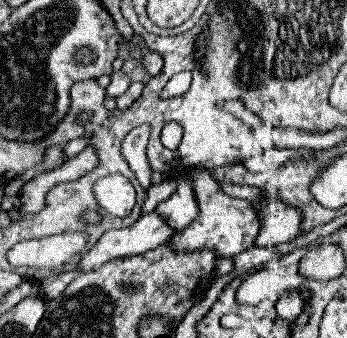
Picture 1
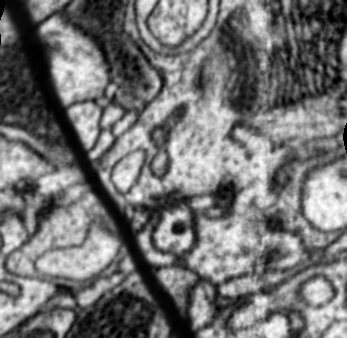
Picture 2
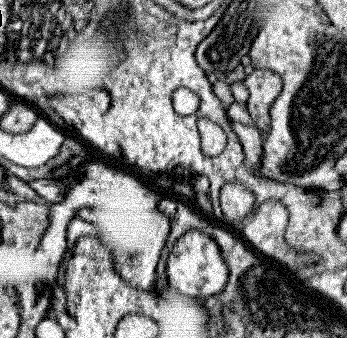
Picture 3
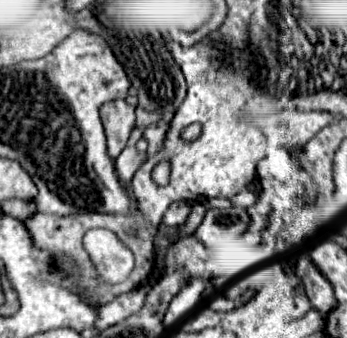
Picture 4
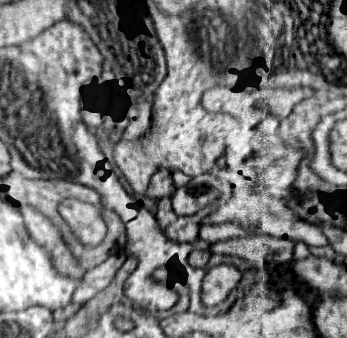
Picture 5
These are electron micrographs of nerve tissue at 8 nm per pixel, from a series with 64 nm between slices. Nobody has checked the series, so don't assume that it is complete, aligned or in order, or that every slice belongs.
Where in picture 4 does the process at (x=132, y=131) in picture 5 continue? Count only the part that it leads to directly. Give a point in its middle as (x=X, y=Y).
(x=157, y=135)

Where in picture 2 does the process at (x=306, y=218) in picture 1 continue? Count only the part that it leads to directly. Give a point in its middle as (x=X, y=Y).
(x=316, y=240)

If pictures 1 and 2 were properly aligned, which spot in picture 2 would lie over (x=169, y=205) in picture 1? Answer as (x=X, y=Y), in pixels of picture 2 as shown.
(x=156, y=232)

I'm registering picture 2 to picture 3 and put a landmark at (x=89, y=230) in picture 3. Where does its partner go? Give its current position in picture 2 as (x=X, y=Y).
(x=259, y=294)

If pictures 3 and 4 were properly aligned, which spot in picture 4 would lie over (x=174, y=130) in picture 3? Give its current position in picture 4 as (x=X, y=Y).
(x=198, y=160)

